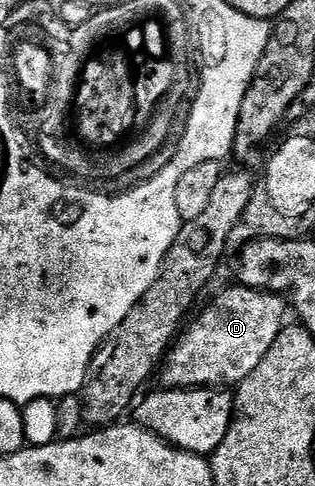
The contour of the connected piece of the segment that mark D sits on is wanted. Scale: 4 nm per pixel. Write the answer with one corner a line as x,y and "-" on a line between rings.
233,285
218,300
215,301
214,307
210,307
190,328
187,326
185,330
177,336
176,342
171,346
168,354
165,356
164,362
160,367
160,376
162,375
161,386
166,389
193,389
196,387
209,387
211,389
234,389
239,383
245,381
252,373
252,369
256,369
256,365
260,365
260,361
264,361
264,357
268,353
268,349
272,349
272,345
276,341
276,337
280,337
280,333
287,327
288,319
286,319
286,307
288,311
288,303
286,303
281,294
273,291
257,291
251,287
243,287
241,285

